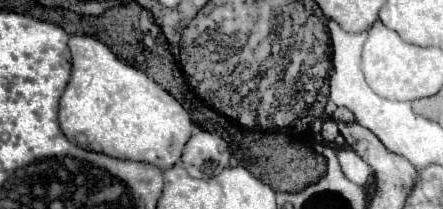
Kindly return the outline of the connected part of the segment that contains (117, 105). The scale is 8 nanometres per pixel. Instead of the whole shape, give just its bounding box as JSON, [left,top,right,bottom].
[60,36,192,170]

